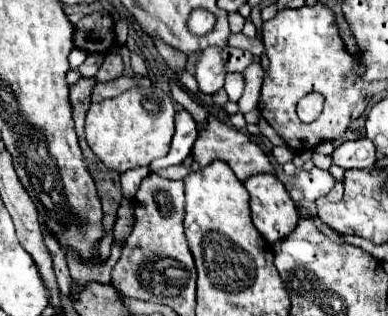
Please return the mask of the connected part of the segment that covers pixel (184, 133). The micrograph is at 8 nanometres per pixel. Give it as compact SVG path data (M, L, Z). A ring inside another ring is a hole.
M180 110L176 112L174 116L176 120L176 132L174 132L174 138L172 138L172 146L170 146L170 152L158 160L154 160L150 164L150 172L158 172L162 168L168 168L172 164L182 164L184 158L190 154L192 146L194 146L194 140L198 138L198 130L196 130L196 122L194 118L190 116L190 112L186 110Z

